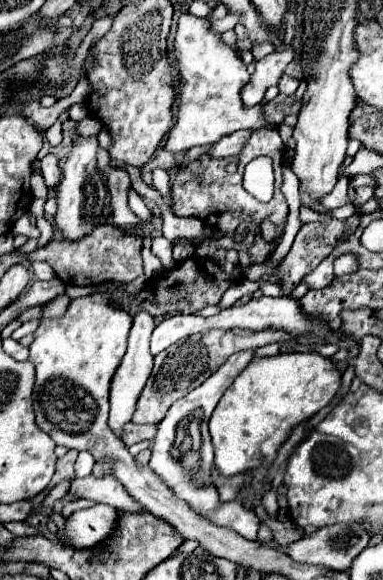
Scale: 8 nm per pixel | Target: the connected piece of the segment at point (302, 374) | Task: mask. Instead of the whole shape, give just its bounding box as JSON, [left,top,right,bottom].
[209,352,341,498]

